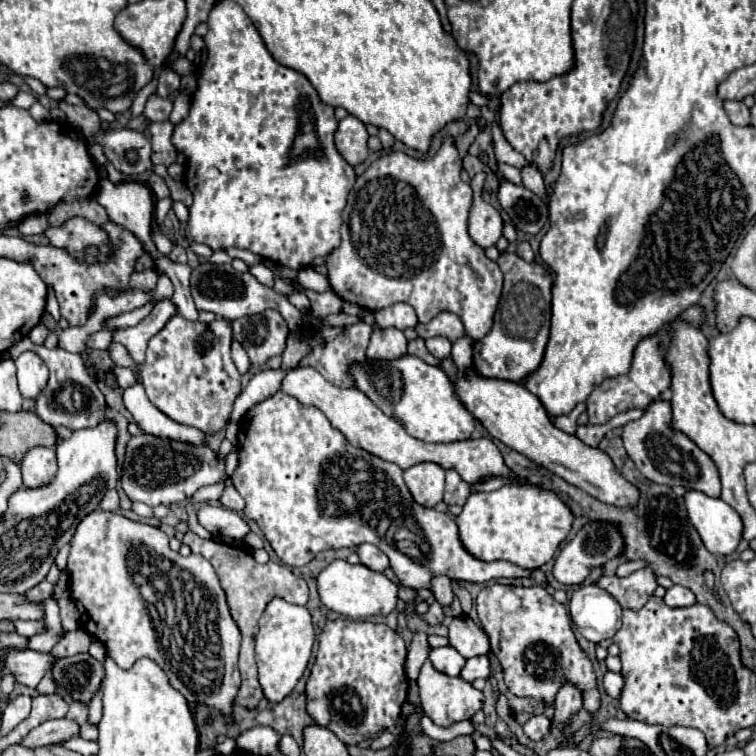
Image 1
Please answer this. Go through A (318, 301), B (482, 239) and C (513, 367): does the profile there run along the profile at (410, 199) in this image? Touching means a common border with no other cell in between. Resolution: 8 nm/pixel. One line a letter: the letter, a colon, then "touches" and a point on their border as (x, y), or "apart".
A: touches (336, 294)
B: touches (467, 225)
C: touches (498, 301)

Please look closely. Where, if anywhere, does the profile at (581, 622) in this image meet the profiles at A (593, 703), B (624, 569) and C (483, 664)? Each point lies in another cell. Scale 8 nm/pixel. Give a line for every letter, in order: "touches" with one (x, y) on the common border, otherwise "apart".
A: touches (569, 614)
B: apart
C: apart

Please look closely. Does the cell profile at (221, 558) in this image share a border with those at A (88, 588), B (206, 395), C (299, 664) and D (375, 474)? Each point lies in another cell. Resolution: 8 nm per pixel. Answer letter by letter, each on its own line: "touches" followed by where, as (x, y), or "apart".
A: touches (231, 617)
B: apart
C: touches (258, 631)
D: touches (287, 565)

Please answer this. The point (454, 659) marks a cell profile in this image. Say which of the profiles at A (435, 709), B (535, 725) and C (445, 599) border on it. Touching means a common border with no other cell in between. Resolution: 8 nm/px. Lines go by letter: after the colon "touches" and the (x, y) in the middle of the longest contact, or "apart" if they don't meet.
A: touches (440, 671)
B: apart
C: apart

